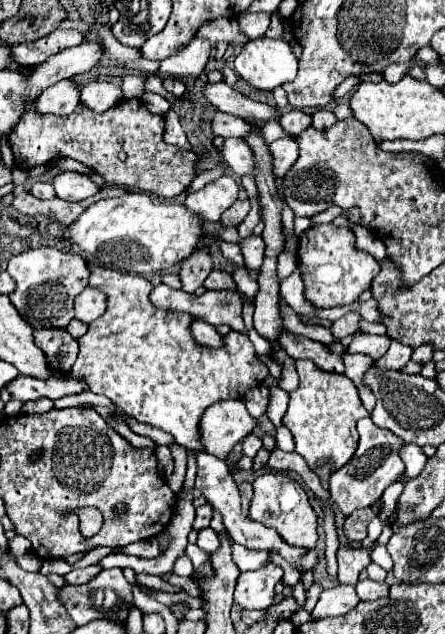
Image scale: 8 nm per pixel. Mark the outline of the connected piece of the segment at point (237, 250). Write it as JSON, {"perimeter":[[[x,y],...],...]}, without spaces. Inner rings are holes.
{"perimeter":[[[219,239],[216,240],[216,243],[218,243],[225,258],[232,260],[237,267],[244,265],[243,255],[241,254],[241,248],[238,244]]]}

